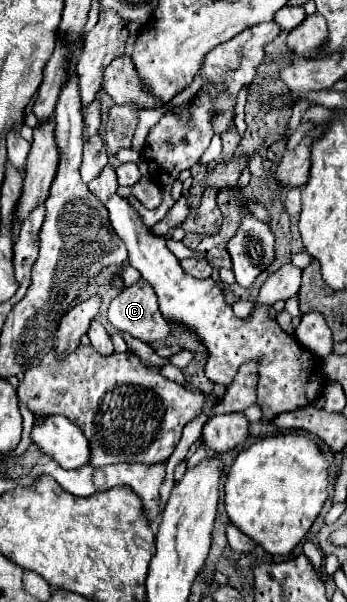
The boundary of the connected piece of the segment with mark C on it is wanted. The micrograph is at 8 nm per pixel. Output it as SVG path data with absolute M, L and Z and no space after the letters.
M140 278L136 284L124 288L112 302L108 308L108 320L122 332L132 334L134 338L142 340L142 342L154 342L154 340L162 340L168 336L170 328L168 322L164 320L164 316L158 310L158 300L156 300L156 292L154 288Z

